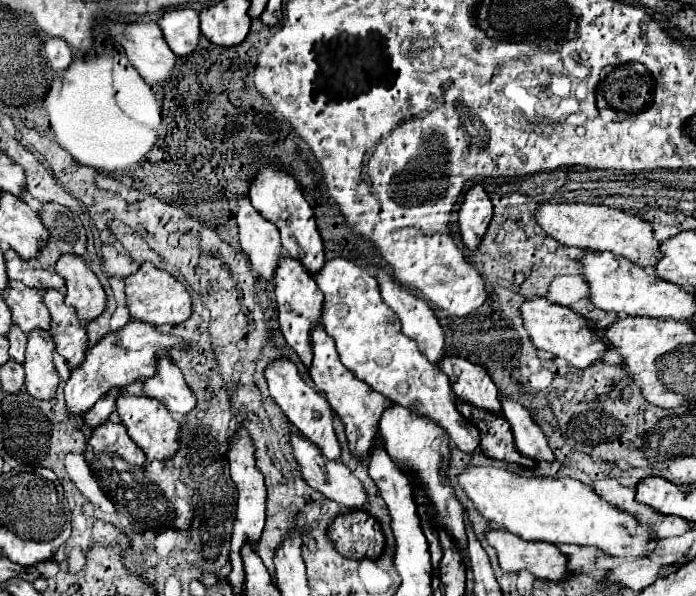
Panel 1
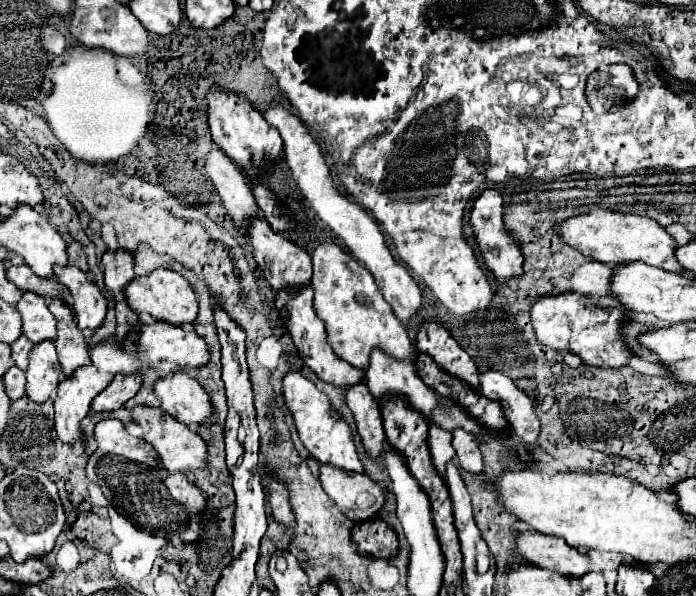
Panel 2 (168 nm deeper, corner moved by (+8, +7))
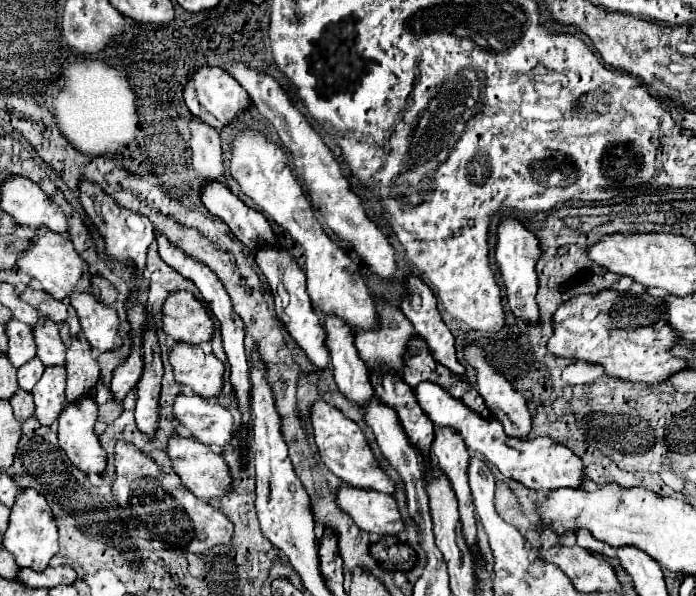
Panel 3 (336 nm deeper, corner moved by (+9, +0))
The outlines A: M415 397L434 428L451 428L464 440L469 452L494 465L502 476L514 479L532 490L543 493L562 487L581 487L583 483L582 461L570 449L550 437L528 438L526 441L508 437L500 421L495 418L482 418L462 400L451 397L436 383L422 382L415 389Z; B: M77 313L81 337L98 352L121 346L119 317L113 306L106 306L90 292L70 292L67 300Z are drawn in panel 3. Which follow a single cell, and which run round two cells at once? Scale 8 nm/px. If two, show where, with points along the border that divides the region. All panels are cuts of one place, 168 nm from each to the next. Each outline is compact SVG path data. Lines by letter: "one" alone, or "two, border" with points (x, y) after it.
A: one
B: one

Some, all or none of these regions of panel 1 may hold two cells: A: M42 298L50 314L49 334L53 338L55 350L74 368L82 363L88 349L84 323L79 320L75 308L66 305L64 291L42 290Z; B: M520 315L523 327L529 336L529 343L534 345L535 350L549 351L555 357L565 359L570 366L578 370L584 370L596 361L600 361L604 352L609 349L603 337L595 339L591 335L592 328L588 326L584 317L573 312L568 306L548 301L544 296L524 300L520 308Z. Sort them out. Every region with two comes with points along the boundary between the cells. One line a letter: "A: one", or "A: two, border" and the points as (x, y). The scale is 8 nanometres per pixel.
A: one
B: one

